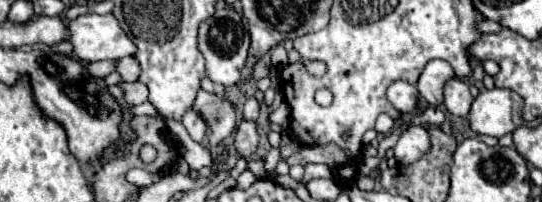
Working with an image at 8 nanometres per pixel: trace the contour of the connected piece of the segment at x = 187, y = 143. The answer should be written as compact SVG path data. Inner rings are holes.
M169 119L164 120L164 122L165 124L169 124L169 130L171 130L173 134L177 134L179 142L185 146L185 160L187 160L187 164L189 164L191 168L201 170L203 166L213 166L213 156L211 156L209 148L193 142L193 140L187 136L185 128L183 128L179 122L173 122L173 120Z

